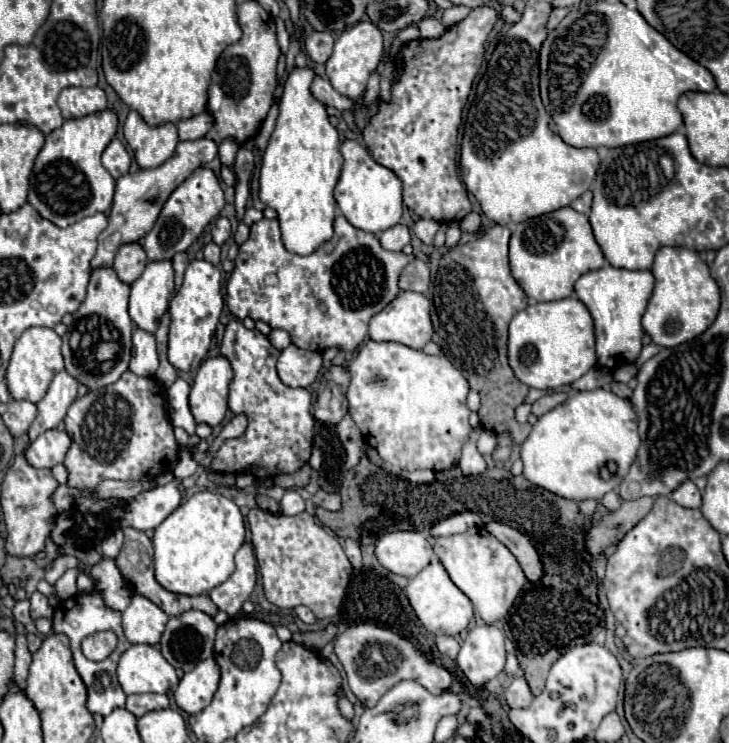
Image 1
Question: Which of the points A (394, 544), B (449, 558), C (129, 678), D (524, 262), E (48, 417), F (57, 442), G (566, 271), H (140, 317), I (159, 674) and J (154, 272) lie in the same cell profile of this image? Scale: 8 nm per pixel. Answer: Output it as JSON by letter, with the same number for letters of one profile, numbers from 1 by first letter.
{"A":1,"B":2,"C":3,"D":4,"E":5,"F":6,"G":4,"H":7,"I":3,"J":7}

